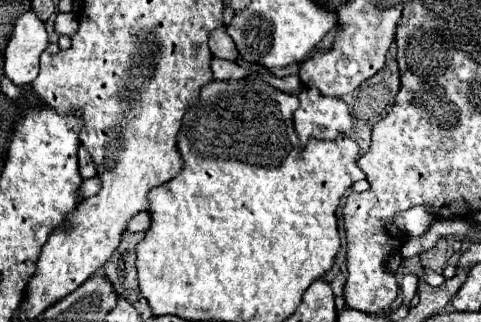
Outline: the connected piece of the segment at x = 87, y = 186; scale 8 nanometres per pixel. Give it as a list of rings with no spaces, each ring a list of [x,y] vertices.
[[[98,178],[84,180],[84,182],[82,182],[82,186],[80,186],[80,198],[82,198],[82,200],[86,200],[86,198],[94,196],[98,190],[100,190],[100,180],[98,180]]]

